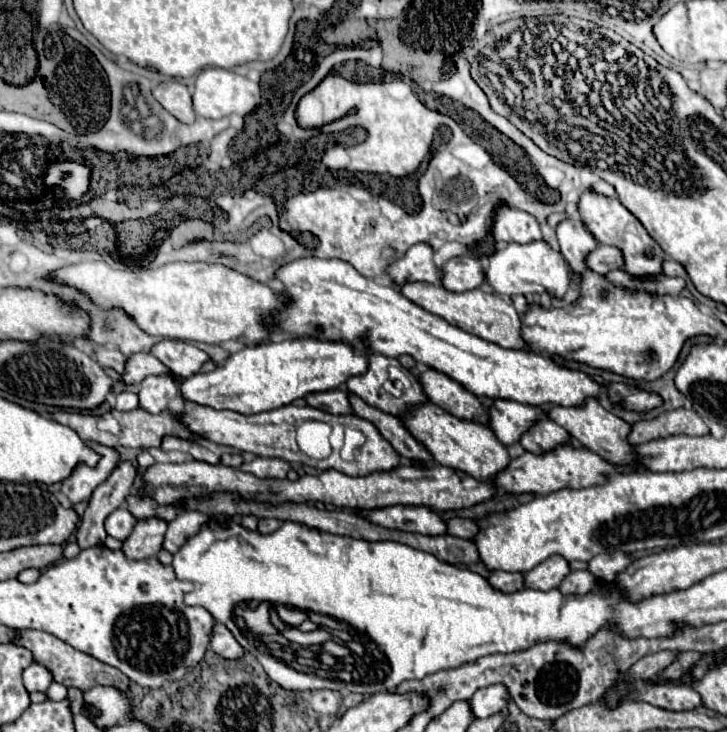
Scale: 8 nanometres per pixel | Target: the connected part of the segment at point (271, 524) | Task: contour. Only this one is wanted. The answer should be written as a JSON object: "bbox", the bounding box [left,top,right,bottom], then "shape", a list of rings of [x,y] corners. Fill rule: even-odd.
{"bbox":[257,518,281,534],"shape":[[[261,518],[261,520],[259,520],[259,526],[257,526],[257,532],[259,532],[259,534],[271,534],[271,532],[275,532],[279,526],[281,526],[281,522],[275,520],[275,518]]]}

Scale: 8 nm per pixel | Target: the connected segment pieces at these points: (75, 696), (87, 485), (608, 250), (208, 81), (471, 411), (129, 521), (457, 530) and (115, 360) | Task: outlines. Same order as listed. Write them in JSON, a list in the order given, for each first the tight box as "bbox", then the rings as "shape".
[{"bbox":[69,688,83,716],"shape":[[[69,688],[69,700],[73,704],[73,714],[79,716],[83,712],[83,692],[79,688]]]},{"bbox":[63,444,119,502],"shape":[[[91,444],[91,448],[101,456],[97,466],[87,466],[87,464],[77,464],[75,470],[71,472],[69,478],[63,480],[63,494],[71,502],[83,502],[91,496],[93,488],[97,488],[117,466],[119,462],[119,452],[115,448],[103,446],[103,444]]]},{"bbox":[587,246,623,274],"shape":[[[599,246],[587,256],[587,264],[599,274],[607,274],[611,270],[623,268],[623,252],[615,246]]]},{"bbox":[193,68,261,118],"shape":[[[205,68],[199,72],[195,80],[195,90],[193,90],[193,110],[197,116],[203,118],[223,118],[229,114],[239,114],[247,116],[261,100],[261,90],[259,84],[249,80],[247,76],[235,74],[231,70],[223,68]]]},{"bbox":[417,368,487,424],"shape":[[[427,368],[423,374],[419,374],[417,380],[421,382],[425,396],[433,404],[443,408],[445,412],[449,412],[453,416],[461,416],[461,418],[467,418],[467,420],[477,420],[481,424],[487,424],[487,412],[481,406],[479,398],[473,392],[465,390],[453,378],[445,376],[439,370]]]},{"bbox":[105,508,137,540],"shape":[[[117,508],[115,512],[111,512],[105,520],[105,530],[109,536],[117,538],[117,540],[125,540],[133,526],[137,524],[137,518],[127,510],[127,508]]]},{"bbox":[447,518,479,540],"shape":[[[453,518],[453,520],[447,522],[447,532],[451,536],[473,540],[479,532],[479,526],[477,526],[475,520],[469,520],[469,518]]]},{"bbox":[93,346,125,372],"shape":[[[93,346],[93,354],[97,358],[97,362],[103,366],[103,368],[113,368],[117,372],[121,372],[123,364],[125,364],[125,356],[115,350],[115,348],[105,348],[105,346]]]}]

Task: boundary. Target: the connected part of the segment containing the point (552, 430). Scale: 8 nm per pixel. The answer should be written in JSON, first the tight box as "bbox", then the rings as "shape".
{"bbox":[521,418,569,452],"shape":[[[549,418],[537,420],[523,436],[521,436],[521,446],[529,452],[545,452],[549,448],[555,448],[561,442],[569,442],[569,434],[565,428],[561,428],[559,424],[555,424]]]}

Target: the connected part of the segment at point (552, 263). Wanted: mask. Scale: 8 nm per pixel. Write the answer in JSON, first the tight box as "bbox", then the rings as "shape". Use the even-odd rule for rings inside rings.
{"bbox":[485,240,571,298],"shape":[[[535,240],[529,244],[507,244],[499,248],[489,258],[489,266],[485,270],[485,282],[489,282],[503,296],[513,296],[513,294],[531,296],[535,292],[539,294],[549,292],[553,298],[563,298],[571,280],[569,280],[567,262],[561,256],[561,252],[555,250],[545,240]]]}

